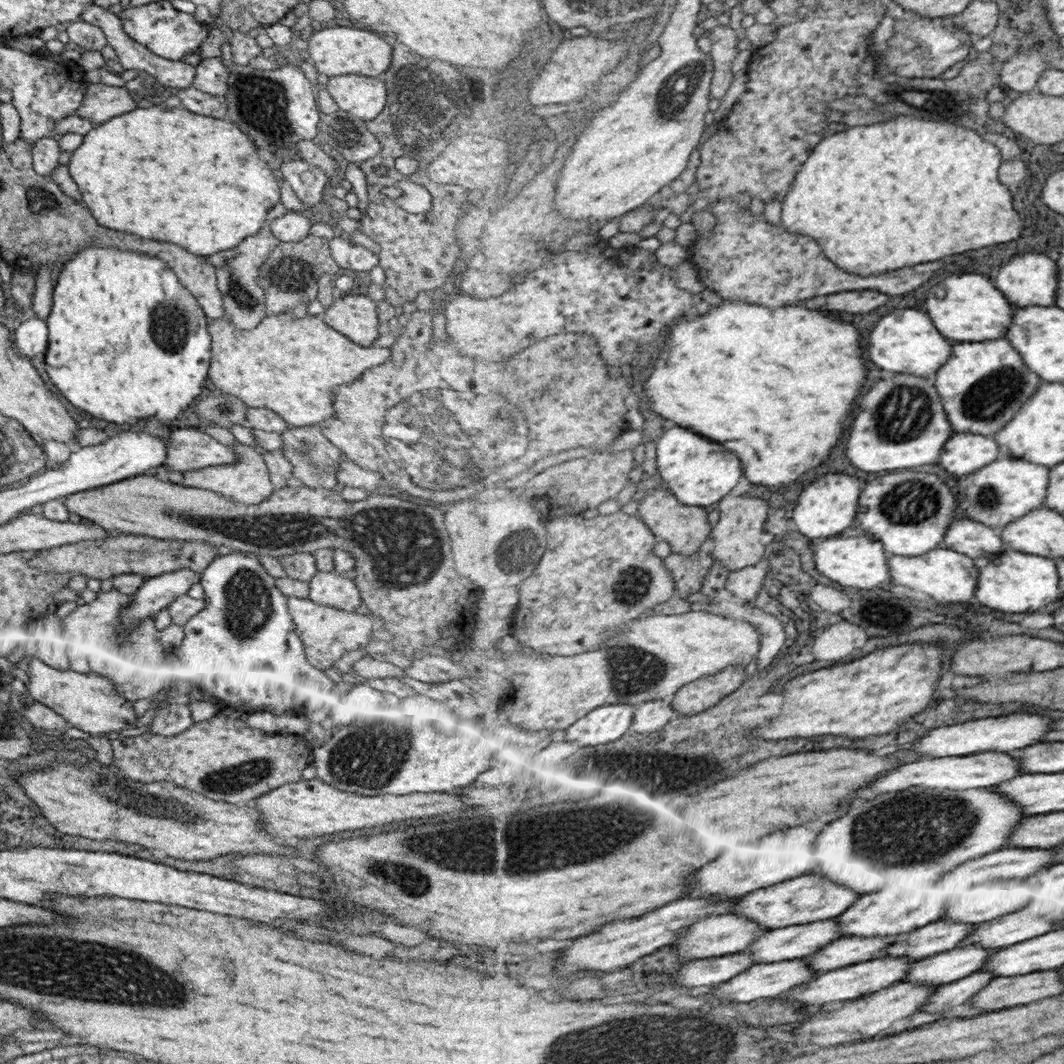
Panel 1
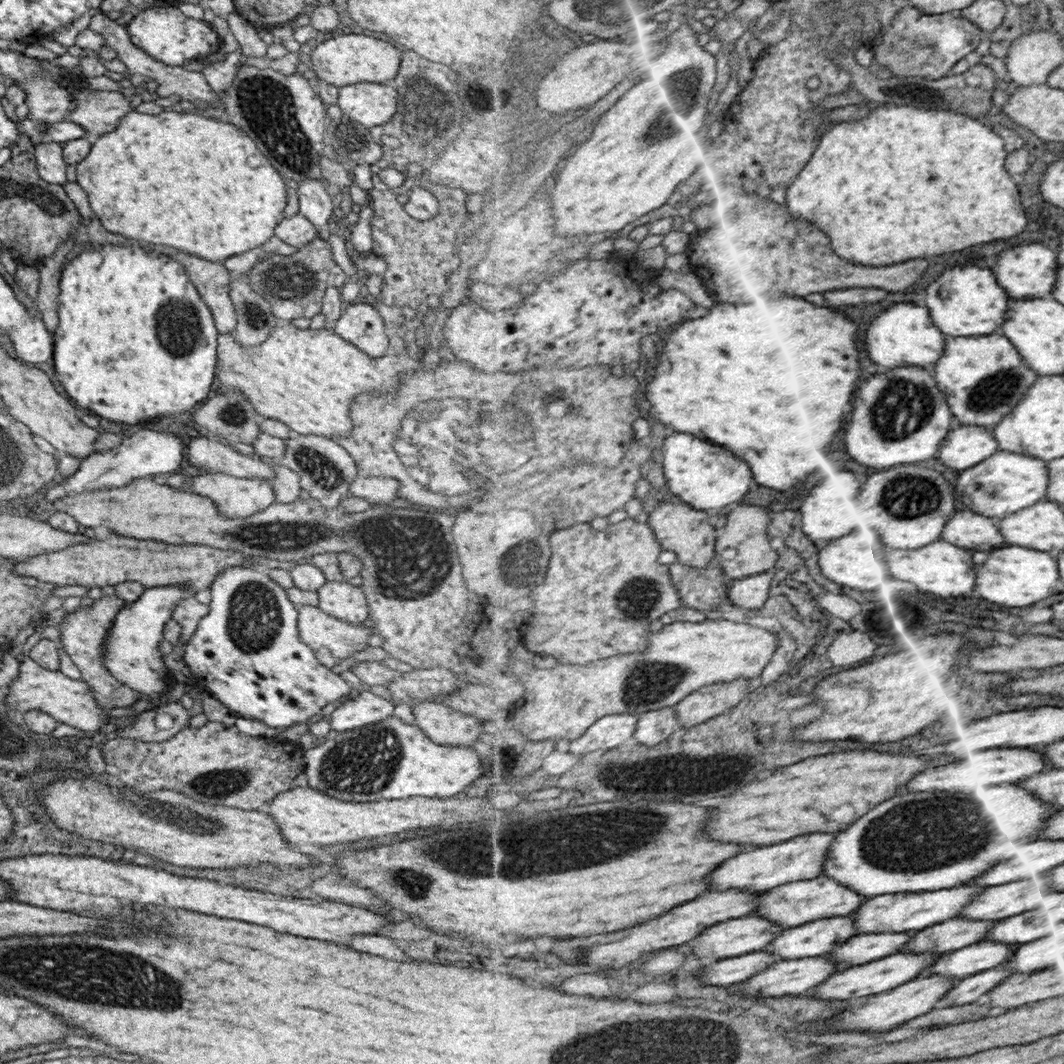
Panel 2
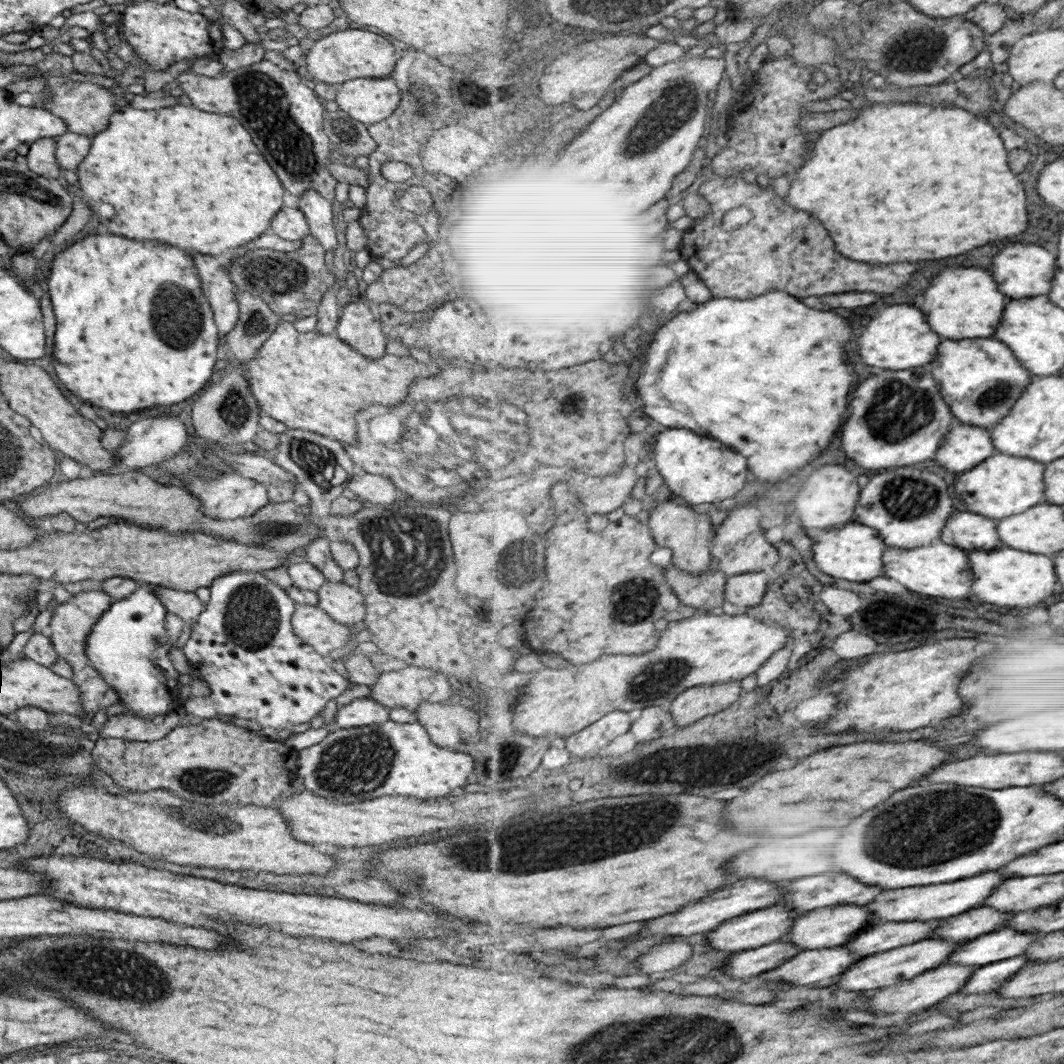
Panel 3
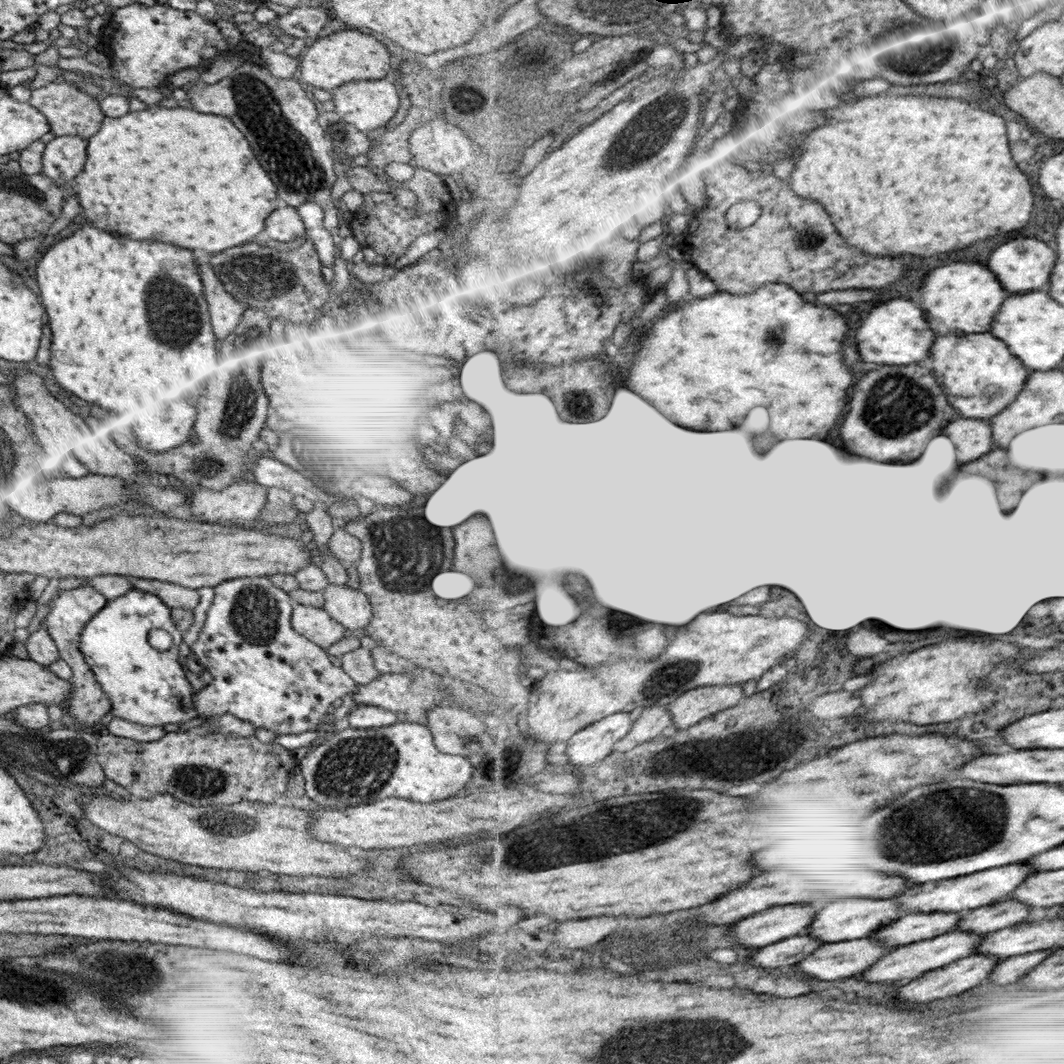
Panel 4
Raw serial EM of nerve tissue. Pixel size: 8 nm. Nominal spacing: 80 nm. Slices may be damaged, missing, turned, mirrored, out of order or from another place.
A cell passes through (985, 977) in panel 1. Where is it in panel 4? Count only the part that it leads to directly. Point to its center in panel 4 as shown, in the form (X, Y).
(1007, 973)

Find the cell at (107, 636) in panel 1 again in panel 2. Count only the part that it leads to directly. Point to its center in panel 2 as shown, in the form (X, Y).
(84, 634)

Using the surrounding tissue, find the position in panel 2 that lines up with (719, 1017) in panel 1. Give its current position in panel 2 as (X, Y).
(715, 1020)

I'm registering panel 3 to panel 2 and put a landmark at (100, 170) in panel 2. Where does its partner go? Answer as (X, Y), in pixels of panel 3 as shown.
(98, 165)

